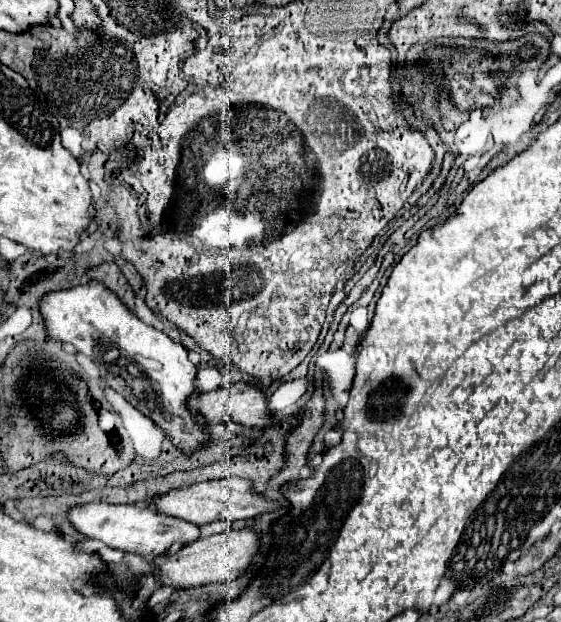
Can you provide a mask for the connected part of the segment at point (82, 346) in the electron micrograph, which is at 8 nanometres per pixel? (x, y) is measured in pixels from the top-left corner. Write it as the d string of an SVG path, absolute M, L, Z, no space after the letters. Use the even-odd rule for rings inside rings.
M101 280L43 294L39 312L51 338L69 342L77 352L91 358L101 378L139 412L149 416L179 448L191 452L205 444L207 436L199 430L197 416L185 406L187 398L197 392L193 386L197 370L187 358L187 350L175 344L165 332L139 320ZM155 364L161 364L161 368L157 370Z

